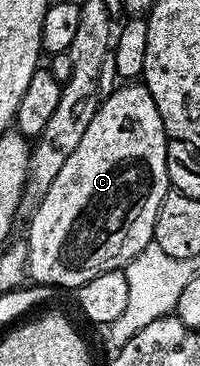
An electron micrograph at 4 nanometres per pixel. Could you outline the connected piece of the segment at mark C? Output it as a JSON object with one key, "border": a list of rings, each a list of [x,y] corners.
{"border":[[[140,81],[120,84],[99,103],[99,111],[89,120],[85,136],[65,160],[61,172],[34,207],[35,215],[27,226],[27,272],[32,283],[56,288],[77,288],[101,272],[123,270],[145,247],[152,245],[157,212],[168,194],[167,133],[152,93]]]}

